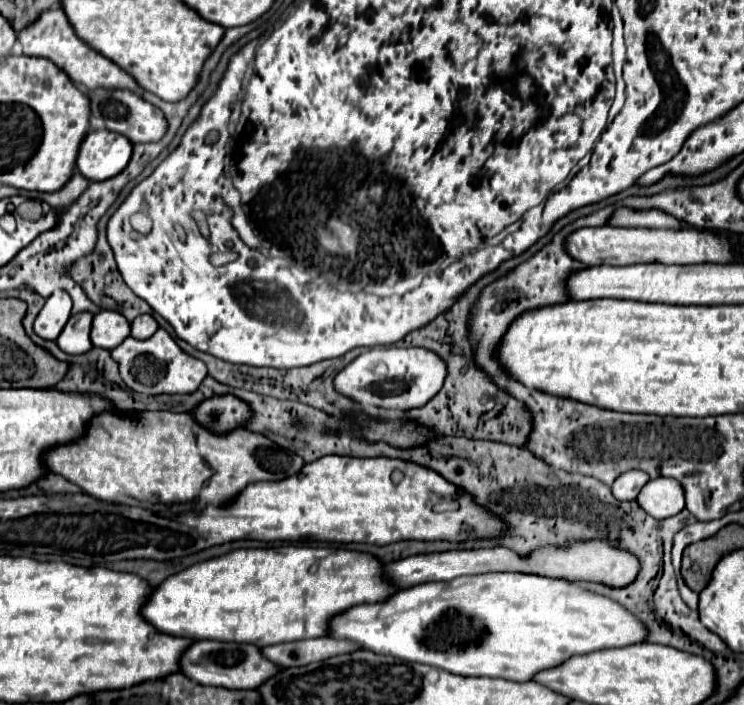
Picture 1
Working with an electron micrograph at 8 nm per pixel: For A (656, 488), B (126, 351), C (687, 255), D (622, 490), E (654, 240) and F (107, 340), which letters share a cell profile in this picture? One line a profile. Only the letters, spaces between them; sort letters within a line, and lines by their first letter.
A
B
C E
D
F

